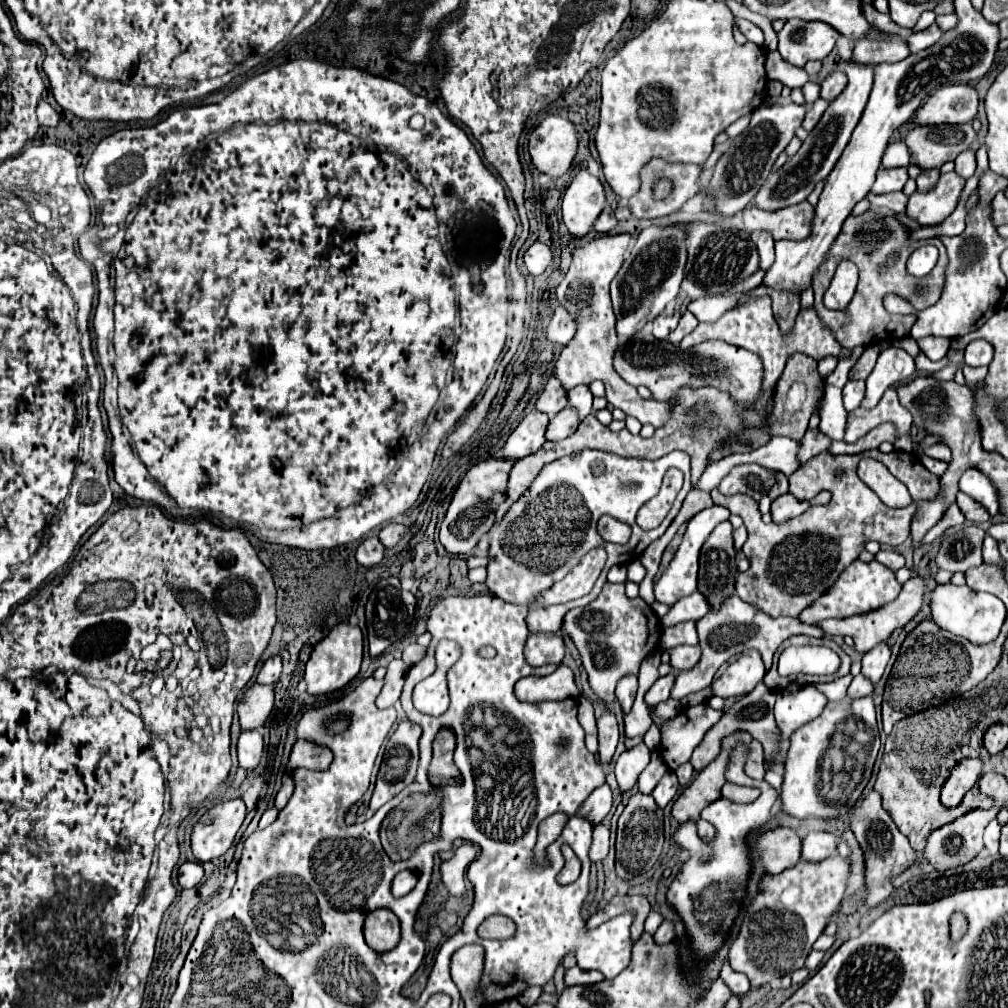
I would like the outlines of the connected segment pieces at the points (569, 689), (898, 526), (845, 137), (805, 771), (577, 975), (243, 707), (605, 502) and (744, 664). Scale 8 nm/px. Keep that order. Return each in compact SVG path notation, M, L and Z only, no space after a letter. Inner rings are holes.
M559 664L559 668L549 676L527 676L517 682L515 694L523 702L541 702L541 700L563 700L577 698L578 688L573 682L573 672L569 666Z
M879 450L855 454L855 456L833 456L829 452L821 452L819 456L811 458L797 474L789 476L789 492L801 500L813 500L819 492L831 492L831 500L825 506L809 506L801 516L791 518L783 524L765 524L761 520L759 504L749 498L747 494L723 496L717 490L711 492L713 504L725 506L731 514L743 518L749 538L743 546L745 556L749 558L751 566L747 572L737 576L735 592L737 596L755 606L757 610L765 612L771 618L777 616L799 616L799 612L813 602L813 598L821 596L841 570L857 560L859 552L865 548L869 540L877 540L879 544L899 546L909 536L909 524L915 514L915 506L919 500L929 500L937 496L939 490L939 476L931 474L913 452L895 450L891 454L883 454ZM871 456L883 462L889 472L907 486L911 492L913 504L905 508L889 508L885 506L879 496L859 480L857 464L861 458ZM841 468L841 476L833 476L833 472Z
M853 60L839 62L839 68L847 74L847 80L849 80L845 90L829 104L823 118L819 120L815 130L809 132L809 138L803 142L799 152L795 156L791 156L779 168L779 172L775 172L775 174L771 174L771 178L767 178L767 182L761 186L759 194L753 198L755 206L761 206L763 210L779 210L785 206L799 204L811 194L815 184L825 180L829 176L829 172L833 170L835 162L839 160L841 152L845 150L861 114L863 114L863 108L871 94L873 70L875 70L875 66L871 66L871 64L861 64L861 62L853 62Z
M845 698L843 702L829 702L823 710L823 714L807 724L803 724L801 728L797 728L789 742L789 752L785 758L785 776L783 776L783 786L781 786L781 794L779 794L779 802L781 802L781 810L789 816L795 816L799 820L807 820L809 816L815 818L837 818L839 810L833 810L833 806L825 806L825 802L821 802L821 794L817 794L817 786L819 786L819 760L823 758L827 746L829 746L829 738L835 732L837 724L845 718L851 716L851 702Z
M577 966L565 972L565 984L567 986L573 986L573 984L595 984L595 982L601 982L603 978L605 976L601 972L597 972L597 970L585 972L585 970L579 970Z
M257 682L245 690L237 706L237 714L243 730L261 728L267 716L271 716L271 712L273 712L273 686L265 686Z
M579 450L579 452L575 452L575 454L557 458L557 460L551 462L551 464L545 464L543 470L537 474L537 478L531 482L531 486L529 486L529 488L519 496L519 500L507 510L507 514L503 516L503 520L495 522L495 524L491 526L491 530L489 530L491 542L489 542L487 580L485 580L487 590L489 590L493 596L497 596L497 598L501 598L501 600L505 600L505 602L515 602L515 604L527 604L527 606L531 606L533 600L535 600L535 596L541 594L545 588L549 588L553 582L561 580L561 578L579 562L579 558L581 558L583 554L587 554L587 552L589 552L591 548L595 548L595 546L603 546L603 548L607 550L609 558L607 558L607 564L605 564L601 576L599 576L597 582L595 582L595 588L593 588L587 596L577 598L577 600L571 600L571 602L567 602L567 604L557 604L557 606L549 606L549 608L531 608L531 610L529 610L529 616L527 616L527 628L529 628L529 632L533 632L533 634L537 634L537 632L545 632L545 634L547 634L547 632L559 632L559 630L561 630L563 616L565 616L571 608L587 606L589 602L593 602L593 600L599 596L603 584L607 582L605 576L607 576L607 570L609 570L611 566L615 566L615 564L627 564L627 562L635 560L637 554L639 554L639 542L644 539L644 536L649 536L646 547L649 546L653 540L657 540L659 536L663 536L663 532L667 530L667 526L671 524L671 520L677 516L677 512L679 512L679 508L681 508L687 492L691 490L691 466L689 466L689 462L691 462L691 458L689 458L689 454L685 454L685 452L669 452L667 456L663 456L663 458L659 458L659 460L643 460L643 458L621 458L621 456L617 456L617 454L609 454L609 452L601 452L601 450ZM671 466L679 468L679 470L685 474L685 484L683 484L681 494L677 496L673 508L671 508L669 514L665 516L665 520L659 524L659 528L649 530L648 535L645 530L641 530L641 528L637 526L635 514L637 514L639 508L641 508L649 498L653 498L653 496L659 492L661 480L663 480L665 472L667 472ZM631 482L637 484L635 490L625 488L625 486L631 484ZM603 514L611 514L611 516L615 516L617 520L627 522L627 524L633 528L633 534L631 534L627 544L611 544L611 542L605 542L605 540L599 536L599 532L597 532L597 520L599 520L599 516L603 516Z
M743 650L735 660L727 662L725 668L713 678L711 690L715 696L731 698L749 694L765 676L763 660L757 650Z

